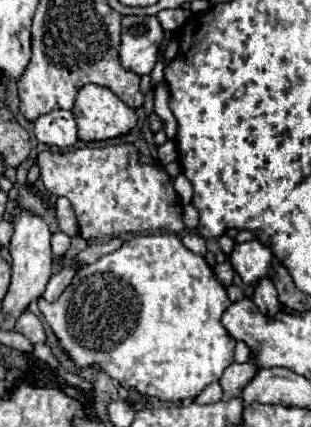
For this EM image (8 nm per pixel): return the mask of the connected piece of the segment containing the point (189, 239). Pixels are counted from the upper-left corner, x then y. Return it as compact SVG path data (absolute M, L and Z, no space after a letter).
M188 231L188 233L184 233L184 245L186 245L188 249L192 249L194 253L198 253L198 255L206 255L204 239L202 239L196 231Z

